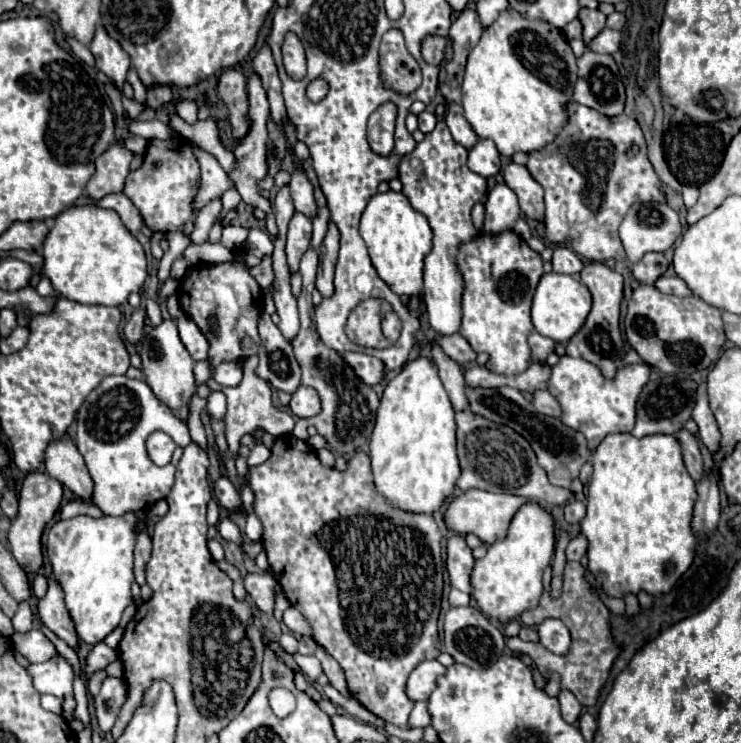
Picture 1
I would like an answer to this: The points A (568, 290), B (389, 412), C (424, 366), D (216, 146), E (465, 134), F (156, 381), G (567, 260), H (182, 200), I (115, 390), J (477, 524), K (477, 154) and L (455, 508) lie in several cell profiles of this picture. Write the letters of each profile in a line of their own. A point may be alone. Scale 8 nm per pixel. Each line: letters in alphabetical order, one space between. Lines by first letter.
A
B C
D
E
F
G
H
I
J L
K

